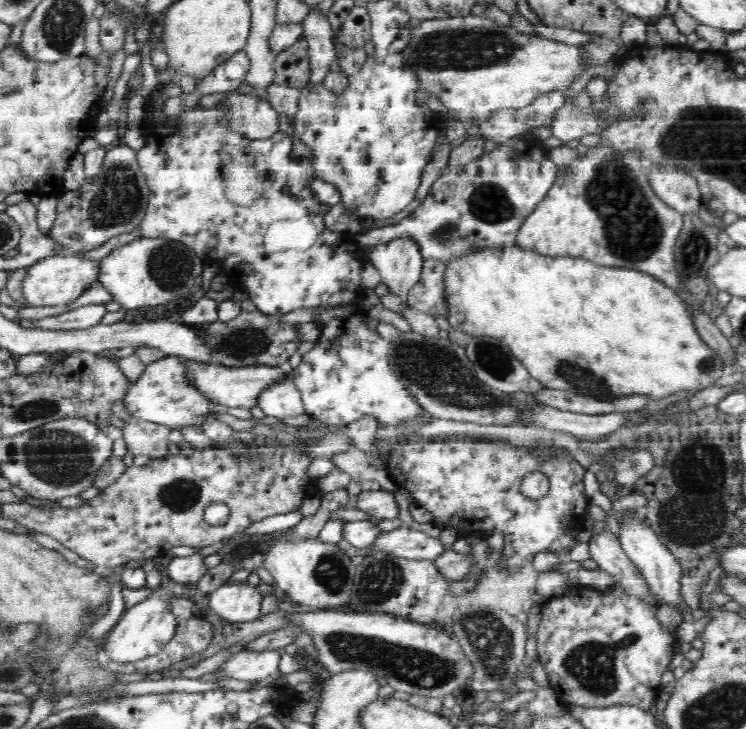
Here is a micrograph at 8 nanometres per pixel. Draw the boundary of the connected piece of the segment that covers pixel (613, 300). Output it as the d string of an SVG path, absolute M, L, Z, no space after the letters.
M517 243L510 246L474 246L467 251L449 256L441 272L442 300L445 305L445 317L452 330L466 332L468 336L490 337L502 341L526 368L532 378L549 389L576 391L582 395L611 397L617 394L644 392L658 400L682 390L704 390L715 386L716 380L725 372L721 360L704 344L698 336L695 325L686 312L683 300L674 289L656 280L649 274L626 267L604 266L590 261L582 255L545 255L533 247L522 247Z

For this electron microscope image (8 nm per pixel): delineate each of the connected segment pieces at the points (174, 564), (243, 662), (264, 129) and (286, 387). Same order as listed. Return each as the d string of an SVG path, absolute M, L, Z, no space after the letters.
M200 553L184 557L173 556L166 568L170 580L184 586L198 584L210 570L210 566L206 564L206 556Z
M276 648L257 653L244 650L240 654L234 654L219 668L224 674L221 678L227 676L250 682L263 680L278 670L283 653L284 648Z
M228 92L226 104L231 106L231 126L249 138L271 138L280 131L276 110L267 100Z
M289 381L266 390L258 406L266 414L280 419L306 413L300 389Z

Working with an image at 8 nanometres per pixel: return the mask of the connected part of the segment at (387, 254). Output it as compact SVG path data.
M399 235L398 238L392 238L382 245L374 246L368 250L370 264L378 269L382 283L386 283L394 294L406 298L410 287L418 282L425 263L425 257L422 254L421 243L410 235Z

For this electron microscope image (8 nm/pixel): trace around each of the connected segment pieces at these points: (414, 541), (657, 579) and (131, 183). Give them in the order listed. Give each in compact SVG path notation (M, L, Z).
M407 526L382 532L380 538L371 546L374 549L392 551L394 554L412 559L436 560L440 554L446 554L453 547L444 543L440 537L428 536L420 530Z
M644 507L625 510L617 515L617 517L618 536L628 558L637 567L640 574L643 575L646 584L652 589L653 593L662 598L660 604L677 605L682 611L683 605L685 605L681 598L680 590L682 570L674 555L662 544L653 526L650 525L646 512L644 512Z
M114 143L108 147L98 174L92 178L86 176L74 190L63 188L57 194L56 214L45 236L58 247L59 254L84 255L118 234L137 229L148 194L147 177L138 163L136 150L126 144Z

